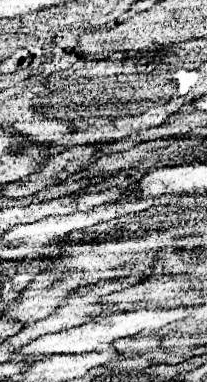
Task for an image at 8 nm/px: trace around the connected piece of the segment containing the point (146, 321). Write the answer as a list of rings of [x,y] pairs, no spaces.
[[[178,307],[178,309],[162,309],[162,311],[114,313],[114,315],[106,317],[106,319],[100,319],[100,321],[88,321],[84,325],[72,327],[72,329],[66,329],[66,331],[60,331],[60,333],[50,333],[50,335],[38,337],[38,339],[30,341],[28,345],[18,347],[16,353],[20,353],[20,355],[50,355],[50,353],[86,353],[86,351],[96,351],[102,345],[112,343],[114,339],[128,337],[128,335],[136,335],[140,331],[144,331],[144,329],[156,331],[156,329],[160,329],[160,327],[172,323],[172,321],[178,321],[178,319],[186,317],[186,313],[190,313],[190,307],[188,309]]]

